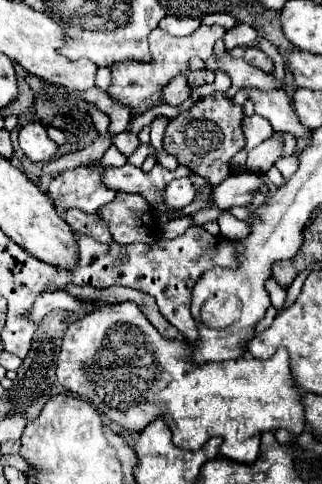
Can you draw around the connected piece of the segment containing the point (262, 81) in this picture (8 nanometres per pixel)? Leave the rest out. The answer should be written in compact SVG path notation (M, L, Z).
M225 54L225 58L217 60L217 56L211 56L207 60L207 68L209 70L223 70L231 76L233 84L226 91L229 98L233 98L238 90L241 88L257 88L257 90L279 90L285 86L283 80L277 80L273 74L267 74L267 72L261 72L253 66L249 66L247 62L243 60L231 60L229 54Z

